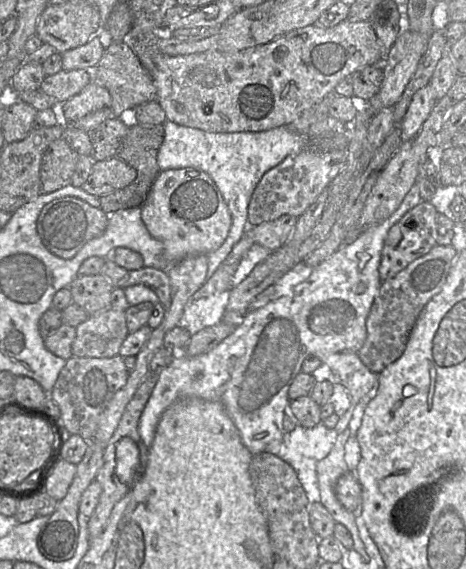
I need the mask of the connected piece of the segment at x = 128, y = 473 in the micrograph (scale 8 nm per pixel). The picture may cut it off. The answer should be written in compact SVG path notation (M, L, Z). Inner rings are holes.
M124 436L115 444L116 477L124 484L132 485L141 475L139 448L135 440Z

